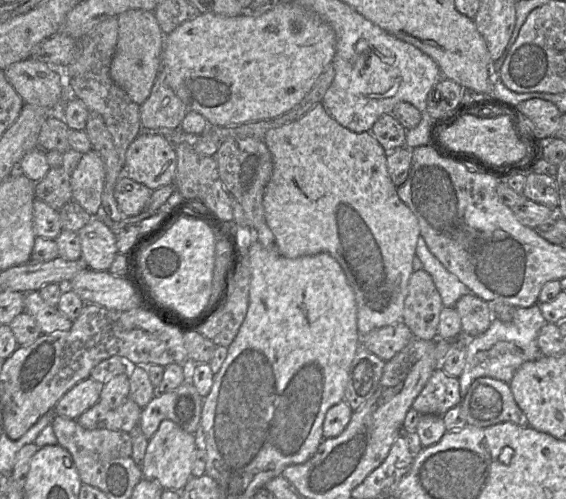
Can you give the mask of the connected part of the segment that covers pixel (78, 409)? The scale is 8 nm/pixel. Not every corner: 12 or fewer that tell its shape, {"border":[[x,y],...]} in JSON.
{"border":[[79,382],[55,414],[77,420],[100,401],[103,384]]}

